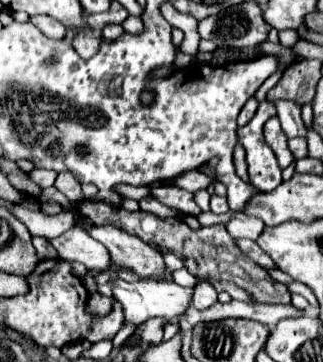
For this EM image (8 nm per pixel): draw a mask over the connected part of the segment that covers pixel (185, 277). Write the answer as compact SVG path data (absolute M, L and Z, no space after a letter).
M183 267L183 269L177 269L177 271L173 273L173 281L175 281L177 285L181 285L181 287L195 287L195 285L197 285L197 277L193 277L185 267Z

